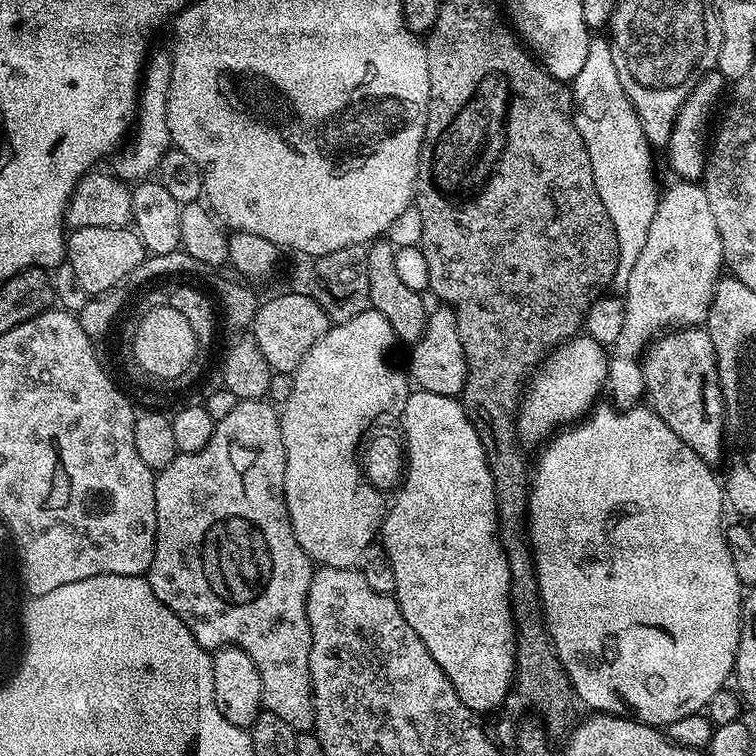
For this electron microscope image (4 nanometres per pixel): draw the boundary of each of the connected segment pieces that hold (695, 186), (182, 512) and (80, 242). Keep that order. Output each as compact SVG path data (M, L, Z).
M681 179L672 183L676 184L670 185L665 192L663 189L657 202L646 242L643 243L638 262L631 271L630 286L622 298L625 321L622 322L622 330L617 340L610 345L606 396L620 410L637 407L645 399L642 357L653 339L673 326L700 326L707 321L712 293L716 291L722 276L720 268L722 272L725 267L722 238L718 234L718 226L714 226L714 214L710 210L703 183Z
M267 399L237 400L234 410L216 422L214 434L210 434L210 442L197 452L182 452L176 455L170 466L159 469L155 473L156 485L156 545L154 546L154 562L146 573L150 590L164 605L194 634L194 638L209 650L219 650L229 646L246 650L250 654L250 662L258 666L258 678L262 678L262 704L267 711L273 712L286 722L295 733L313 731L316 723L316 711L312 701L312 679L308 663L310 662L310 622L306 614L306 598L310 590L314 565L312 559L298 546L298 538L294 538L294 530L290 522L288 507L284 501L284 471L286 470L286 450L282 442L280 429L280 412Z
M86 226L77 228L66 240L66 264L72 267L76 284L89 297L102 294L123 285L132 270L138 268L146 257L146 249L140 235L131 227Z

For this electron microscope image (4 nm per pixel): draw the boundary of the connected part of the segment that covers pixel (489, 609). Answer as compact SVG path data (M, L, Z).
M423 390L409 391L404 403L402 421L407 440L409 466L390 507L384 513L382 525L384 552L388 555L388 564L392 567L392 584L396 587L394 589L396 605L402 610L402 618L406 618L406 622L410 622L414 634L418 634L418 638L422 638L422 642L428 653L434 658L434 662L438 662L438 666L454 686L458 698L462 698L462 702L466 702L468 709L474 713L492 712L507 698L508 691L510 693L513 691L516 674L516 631L512 625L512 607L508 597L510 594L510 570L498 535L494 478L490 478L490 470L486 462L486 454L482 450L482 442L478 442L478 434L474 430L474 426L470 426L470 418L466 414L463 403L457 397L430 394Z

